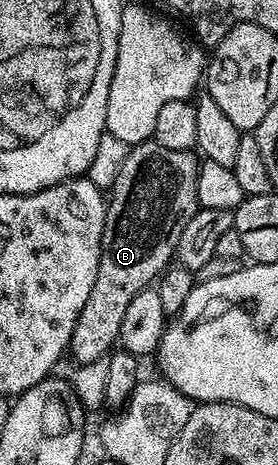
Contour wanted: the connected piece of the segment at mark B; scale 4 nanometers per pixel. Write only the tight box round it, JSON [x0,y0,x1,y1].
[68,139,199,362]

